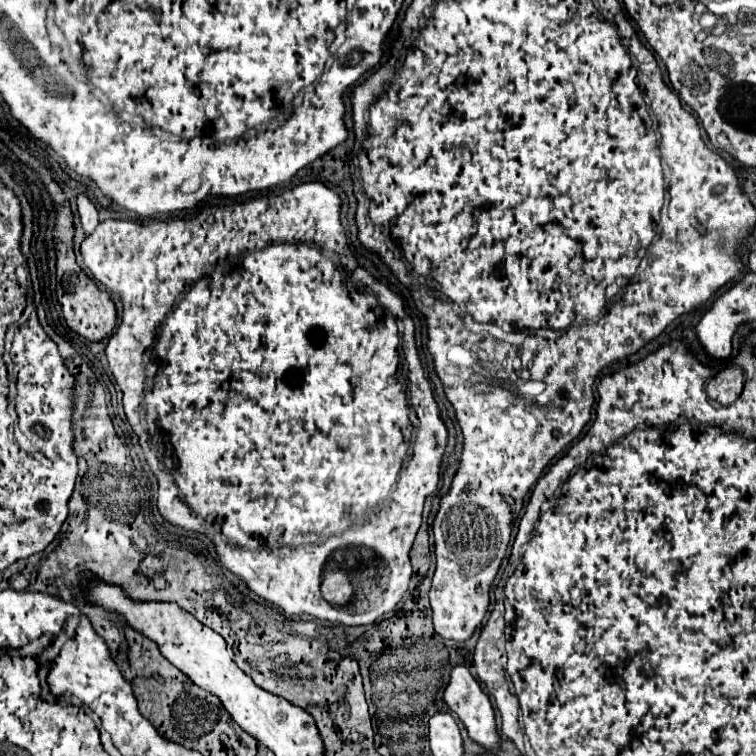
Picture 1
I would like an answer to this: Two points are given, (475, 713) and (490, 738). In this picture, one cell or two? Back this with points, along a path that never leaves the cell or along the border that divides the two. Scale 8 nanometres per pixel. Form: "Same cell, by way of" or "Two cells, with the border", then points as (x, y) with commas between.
Same cell, by way of (484, 719)

